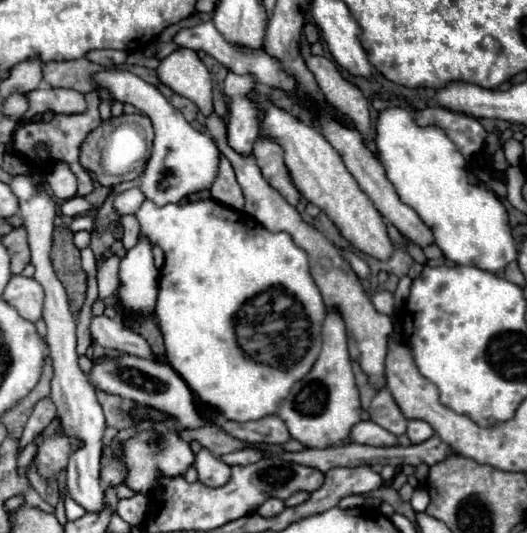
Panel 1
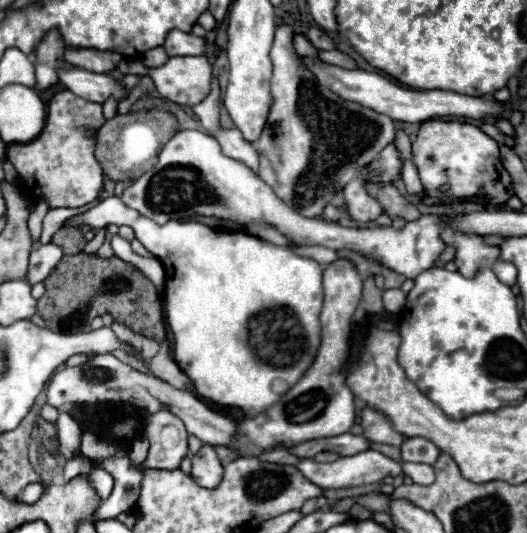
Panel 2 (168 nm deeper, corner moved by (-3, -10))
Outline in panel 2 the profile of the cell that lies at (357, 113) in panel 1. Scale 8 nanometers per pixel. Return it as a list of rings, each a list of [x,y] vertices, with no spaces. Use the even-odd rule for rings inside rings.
[[[297,34],[297,36],[293,38],[293,46],[295,46],[295,50],[297,50],[297,54],[299,54],[301,58],[315,58],[315,60],[317,60],[317,50],[311,46],[311,42],[309,42],[305,36]]]

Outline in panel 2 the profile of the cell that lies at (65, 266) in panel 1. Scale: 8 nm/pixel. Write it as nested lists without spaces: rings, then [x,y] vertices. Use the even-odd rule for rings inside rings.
[[[83,252],[63,256],[55,270],[45,278],[45,286],[45,296],[39,300],[39,314],[53,332],[61,332],[61,328],[63,332],[81,332],[93,318],[111,314],[117,322],[131,326],[137,334],[157,342],[165,340],[165,320],[159,292],[135,266],[117,256],[109,260]]]

